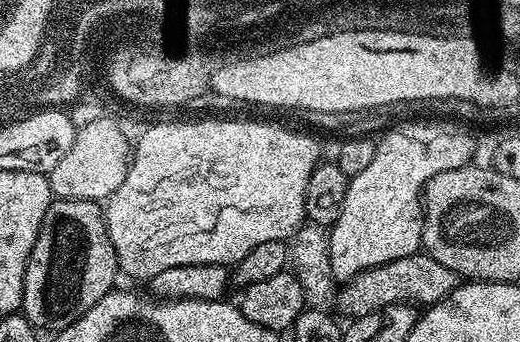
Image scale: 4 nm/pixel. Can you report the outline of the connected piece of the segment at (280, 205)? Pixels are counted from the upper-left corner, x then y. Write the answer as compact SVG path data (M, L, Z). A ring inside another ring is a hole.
M225 118L219 120L173 120L170 124L153 124L138 140L135 140L135 147L131 152L129 169L127 170L127 178L123 178L119 190L115 190L115 194L111 194L109 199L104 201L103 211L105 214L105 225L107 226L107 234L111 238L111 246L115 246L115 258L117 259L117 267L122 273L125 272L129 276L134 276L135 279L141 282L148 282L155 274L160 274L161 271L167 270L171 266L199 266L200 264L224 264L226 266L236 266L249 252L253 251L255 246L262 245L263 242L275 242L276 240L288 241L294 232L301 225L306 223L305 218L305 190L307 182L311 174L317 169L319 161L322 159L321 152L317 149L317 144L309 136L304 136L301 130L293 131L291 129L280 129L278 127L257 127L252 124L230 124Z

